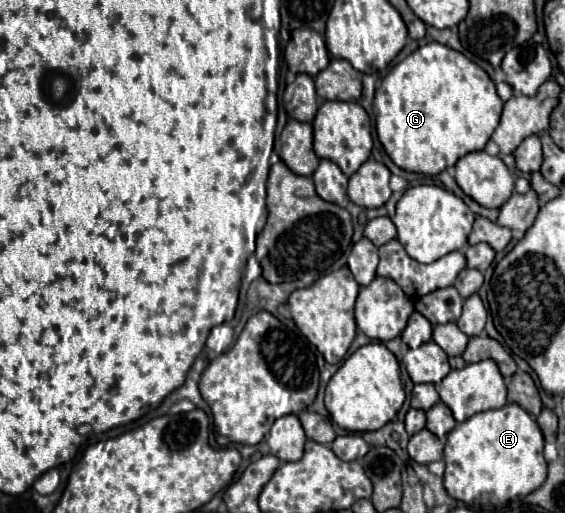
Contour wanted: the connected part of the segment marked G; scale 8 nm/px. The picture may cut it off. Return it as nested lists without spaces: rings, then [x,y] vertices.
[[[437,41],[425,43],[391,67],[381,81],[373,113],[387,155],[405,171],[437,175],[463,155],[481,151],[499,125],[503,101],[485,69]]]

